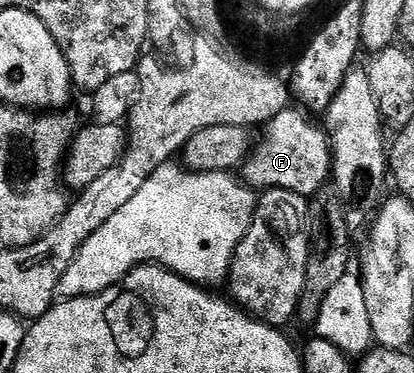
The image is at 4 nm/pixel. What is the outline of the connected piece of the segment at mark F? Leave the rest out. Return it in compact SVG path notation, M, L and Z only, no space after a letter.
M290 105L264 124L260 132L262 135L259 135L249 158L240 168L240 178L261 193L287 189L291 193L312 197L326 186L333 173L333 151L324 126L320 122L312 123L308 118L312 119L304 110Z

